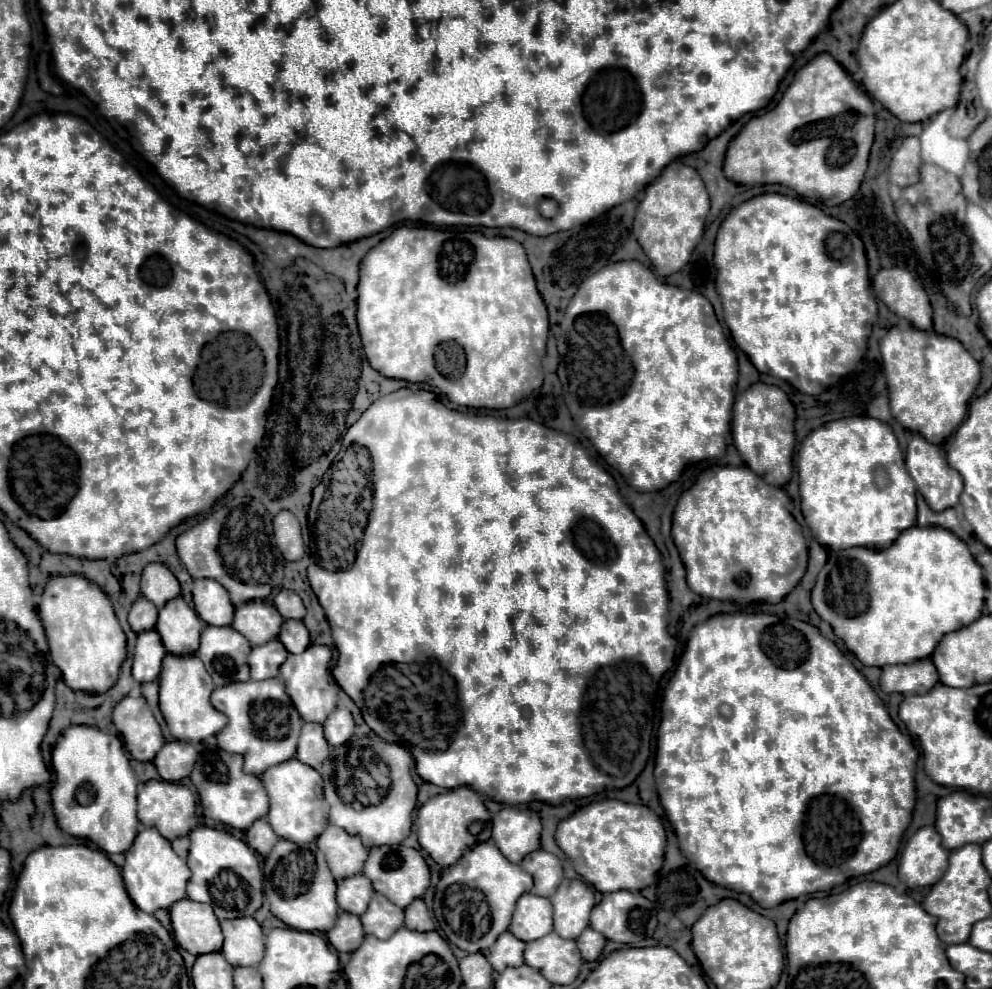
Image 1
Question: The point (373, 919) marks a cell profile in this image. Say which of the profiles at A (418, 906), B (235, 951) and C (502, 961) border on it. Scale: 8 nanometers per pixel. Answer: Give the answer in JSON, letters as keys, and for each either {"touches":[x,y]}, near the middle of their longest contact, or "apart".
{"A":{"touches":[403,916]},"B":"apart","C":"apart"}

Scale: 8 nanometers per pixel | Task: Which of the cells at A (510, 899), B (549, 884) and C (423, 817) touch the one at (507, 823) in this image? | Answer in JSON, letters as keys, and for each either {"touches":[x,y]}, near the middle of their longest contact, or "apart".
{"A":{"touches":[502,853]},"B":{"touches":[528,853]},"C":{"touches":[491,827]}}

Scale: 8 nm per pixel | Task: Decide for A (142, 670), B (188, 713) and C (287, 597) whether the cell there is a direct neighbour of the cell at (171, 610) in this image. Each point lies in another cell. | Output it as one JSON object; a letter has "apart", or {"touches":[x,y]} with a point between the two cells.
{"A":{"touches":[161,639]},"B":{"touches":[179,654]},"C":"apart"}

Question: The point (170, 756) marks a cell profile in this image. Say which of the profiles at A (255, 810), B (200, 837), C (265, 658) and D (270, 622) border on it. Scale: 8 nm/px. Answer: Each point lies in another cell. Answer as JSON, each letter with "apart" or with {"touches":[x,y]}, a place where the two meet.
{"A":{"touches":[194,765]},"B":"apart","C":"apart","D":"apart"}

